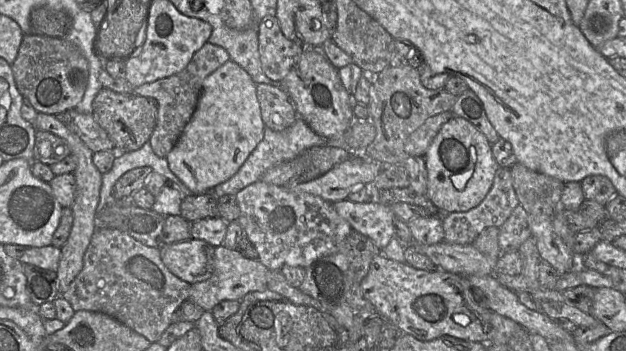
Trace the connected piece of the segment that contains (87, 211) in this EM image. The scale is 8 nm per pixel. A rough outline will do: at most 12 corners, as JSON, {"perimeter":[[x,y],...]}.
{"perimeter":[[53,115],[36,130],[62,138],[75,158],[73,225],[60,248],[58,291],[83,268],[95,233],[102,174],[93,152]]}

